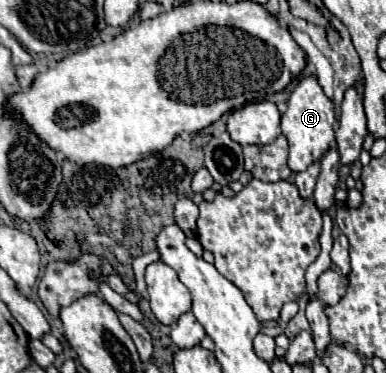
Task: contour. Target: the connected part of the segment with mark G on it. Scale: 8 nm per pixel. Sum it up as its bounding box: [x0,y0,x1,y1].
[281,76,335,172]

